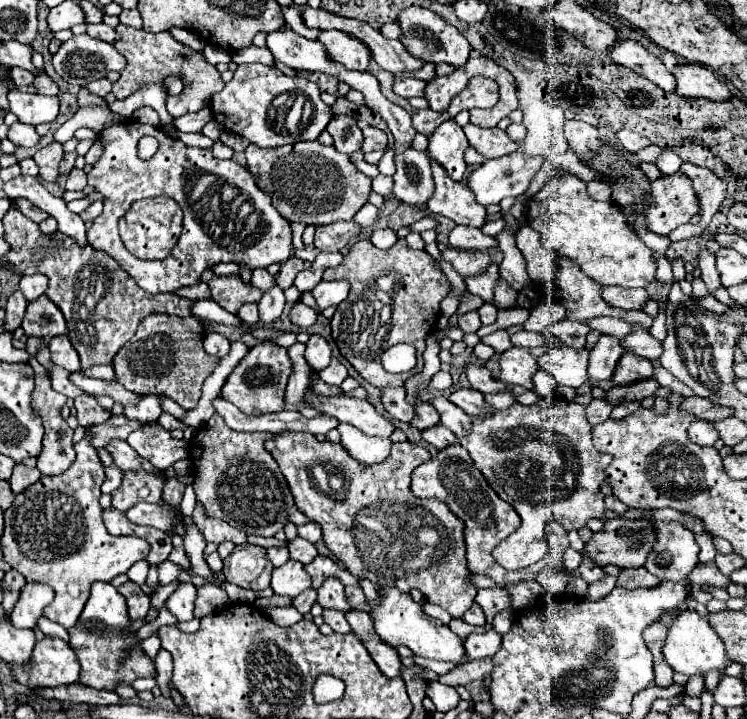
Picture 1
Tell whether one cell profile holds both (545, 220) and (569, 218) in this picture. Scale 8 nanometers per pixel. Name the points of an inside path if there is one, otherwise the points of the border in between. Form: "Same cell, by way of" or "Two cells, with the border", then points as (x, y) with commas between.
Same cell, by way of (557, 219)

